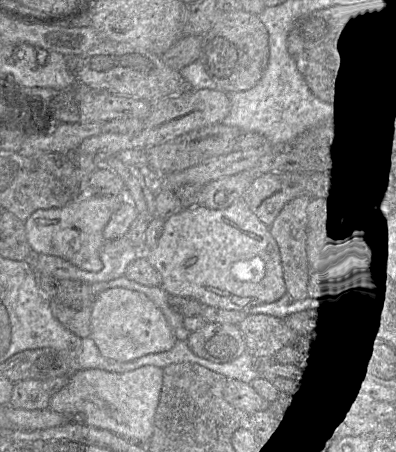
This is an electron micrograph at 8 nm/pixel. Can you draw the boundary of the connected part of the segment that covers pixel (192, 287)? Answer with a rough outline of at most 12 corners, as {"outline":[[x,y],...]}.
{"outline":[[242,198],[165,221],[145,255],[169,295],[249,313],[287,292]]}

